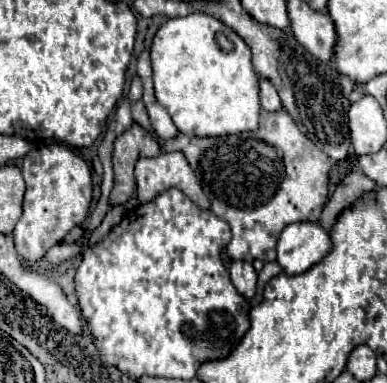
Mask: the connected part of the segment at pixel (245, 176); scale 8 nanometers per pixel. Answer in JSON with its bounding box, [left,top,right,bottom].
[152,108,330,262]

